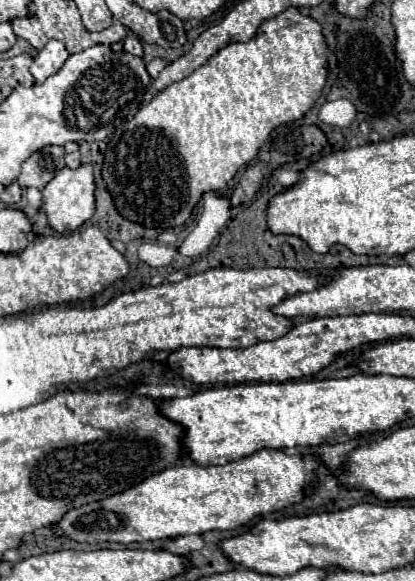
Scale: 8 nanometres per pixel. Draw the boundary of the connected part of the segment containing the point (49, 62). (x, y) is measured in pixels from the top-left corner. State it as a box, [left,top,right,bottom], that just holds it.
[30,41,70,83]

